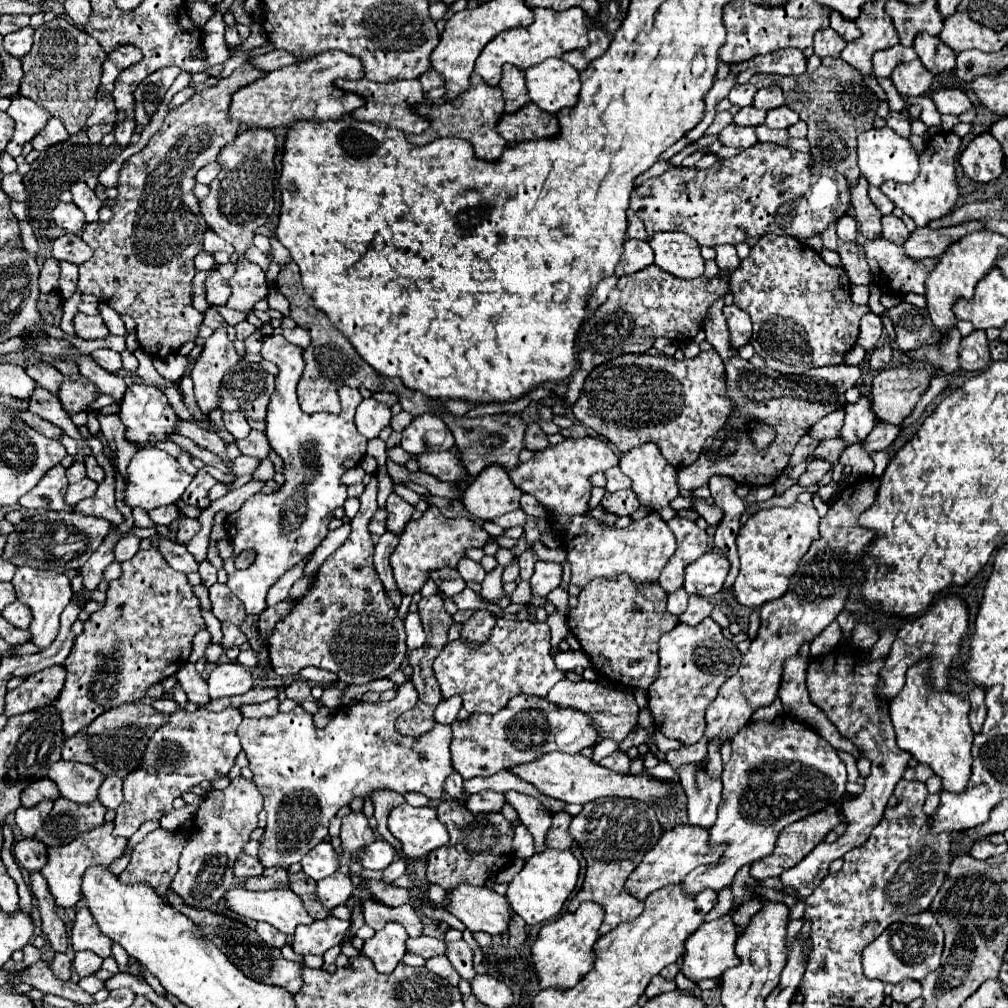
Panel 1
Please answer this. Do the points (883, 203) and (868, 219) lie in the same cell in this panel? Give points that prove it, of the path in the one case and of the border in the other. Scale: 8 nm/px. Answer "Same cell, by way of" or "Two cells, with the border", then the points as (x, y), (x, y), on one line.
Two cells, with the border (870, 185), (868, 187), (869, 198), (882, 215)

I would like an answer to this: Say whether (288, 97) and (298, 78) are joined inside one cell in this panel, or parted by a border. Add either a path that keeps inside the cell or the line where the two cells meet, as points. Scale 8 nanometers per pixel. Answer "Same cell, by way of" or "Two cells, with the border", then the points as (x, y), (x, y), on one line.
Same cell, by way of (292, 86)

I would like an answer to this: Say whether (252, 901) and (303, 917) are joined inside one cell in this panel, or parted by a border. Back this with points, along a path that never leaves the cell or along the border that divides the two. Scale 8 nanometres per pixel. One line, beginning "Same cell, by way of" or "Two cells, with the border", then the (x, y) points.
Same cell, by way of (278, 907)

